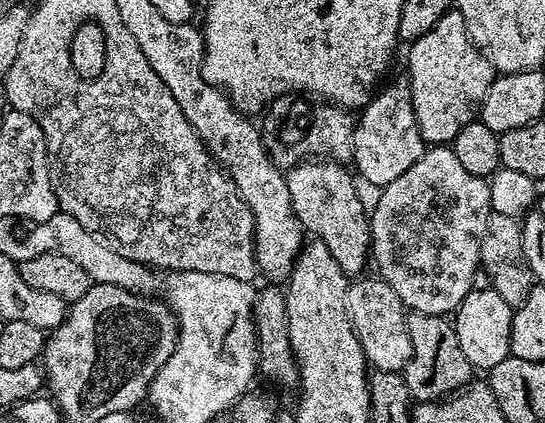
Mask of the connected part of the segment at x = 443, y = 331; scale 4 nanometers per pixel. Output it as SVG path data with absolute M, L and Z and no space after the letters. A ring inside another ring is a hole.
M411 311L407 316L407 328L412 353L401 374L412 400L442 399L472 382L471 362L469 357L465 357L465 352L461 350L461 341L457 341L455 324L450 318Z

